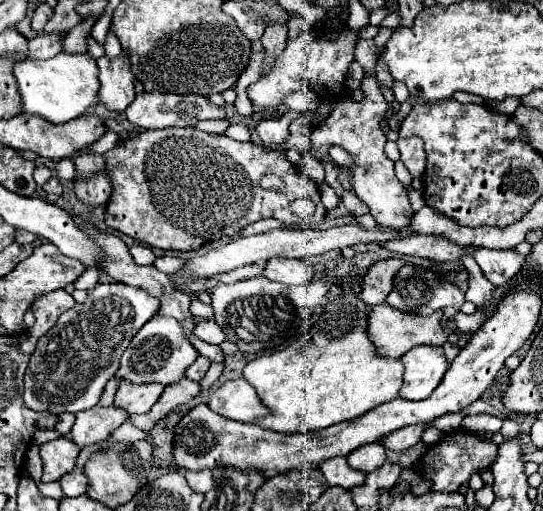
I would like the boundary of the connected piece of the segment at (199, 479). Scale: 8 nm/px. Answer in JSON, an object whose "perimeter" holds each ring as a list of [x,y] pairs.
{"perimeter":[[[201,470],[201,472],[185,472],[185,478],[191,486],[191,490],[195,492],[201,492],[201,494],[207,494],[213,486],[215,486],[215,480],[211,476],[211,470]]]}

